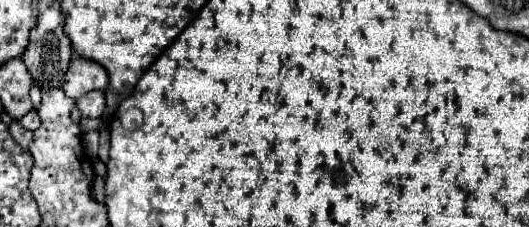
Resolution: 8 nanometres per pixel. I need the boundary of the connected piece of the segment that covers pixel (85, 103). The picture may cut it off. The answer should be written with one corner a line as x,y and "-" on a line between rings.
100,90
88,92
76,104
78,104
78,110
80,110
82,118
100,118
104,108
106,108
106,100
104,100
104,94

